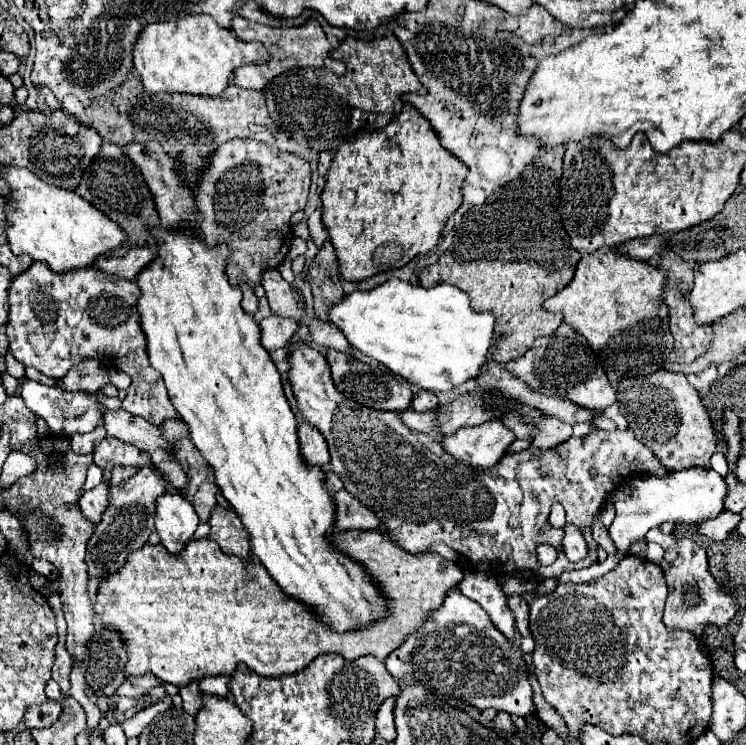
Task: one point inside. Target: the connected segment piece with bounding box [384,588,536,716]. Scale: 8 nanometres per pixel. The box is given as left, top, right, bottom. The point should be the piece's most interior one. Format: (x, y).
(457, 652)

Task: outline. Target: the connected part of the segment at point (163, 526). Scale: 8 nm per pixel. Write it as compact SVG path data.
M166 492L156 500L154 526L168 552L176 554L188 540L192 540L198 516L194 506L184 496L178 492Z

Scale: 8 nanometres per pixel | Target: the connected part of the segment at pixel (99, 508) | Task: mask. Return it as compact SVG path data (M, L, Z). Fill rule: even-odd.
M100 482L96 488L86 492L80 498L80 510L86 518L90 518L94 524L100 520L100 514L106 510L110 498L110 482Z

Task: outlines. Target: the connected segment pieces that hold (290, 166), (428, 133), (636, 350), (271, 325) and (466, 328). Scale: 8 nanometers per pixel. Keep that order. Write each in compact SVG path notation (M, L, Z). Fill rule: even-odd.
M232 138L216 148L208 170L204 172L202 184L196 188L196 206L202 214L200 232L204 234L204 242L208 246L228 242L232 250L226 268L230 284L238 286L240 282L246 282L250 288L254 288L260 284L260 274L264 272L264 268L276 268L284 260L294 238L288 222L294 212L304 210L308 188L310 164L304 158L282 152L276 146L268 146L252 138Z
M404 104L386 128L358 132L350 142L344 142L332 160L322 190L322 222L336 248L342 278L356 282L384 270L402 268L416 254L436 246L448 216L462 204L460 192L466 174L468 166L440 144L432 124L412 104Z
M604 248L580 258L572 282L548 298L544 310L564 314L564 324L588 340L600 356L610 384L616 384L622 378L660 370L672 350L668 308L660 300L662 286L664 272L660 268Z
M270 316L260 322L260 342L268 352L272 352L284 348L296 330L298 324L294 320L284 316Z
M390 278L388 282L372 290L356 290L344 296L338 304L334 304L328 310L328 320L344 332L352 348L360 350L368 358L384 364L394 374L406 378L410 384L420 386L424 390L452 390L454 386L474 378L480 366L490 358L494 334L492 314L478 314L470 310L470 298L460 288L452 284L424 288L420 284L410 284L400 278Z

